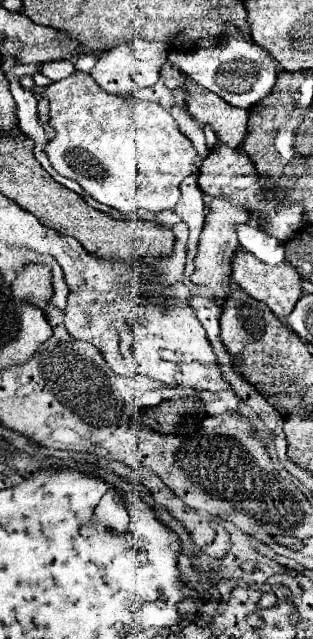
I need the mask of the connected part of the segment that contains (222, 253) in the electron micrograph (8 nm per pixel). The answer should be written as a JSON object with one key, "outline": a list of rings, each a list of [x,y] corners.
{"outline":[[[212,198],[210,206],[208,206],[208,214],[206,214],[206,224],[202,228],[200,234],[200,244],[198,244],[198,252],[194,258],[194,274],[190,276],[192,284],[202,288],[200,296],[206,298],[214,298],[214,300],[226,300],[232,294],[232,284],[230,284],[230,274],[232,274],[232,258],[240,252],[240,242],[238,242],[238,234],[236,234],[236,226],[238,224],[248,224],[250,222],[250,210],[240,206],[240,204],[232,204],[228,198]]]}

